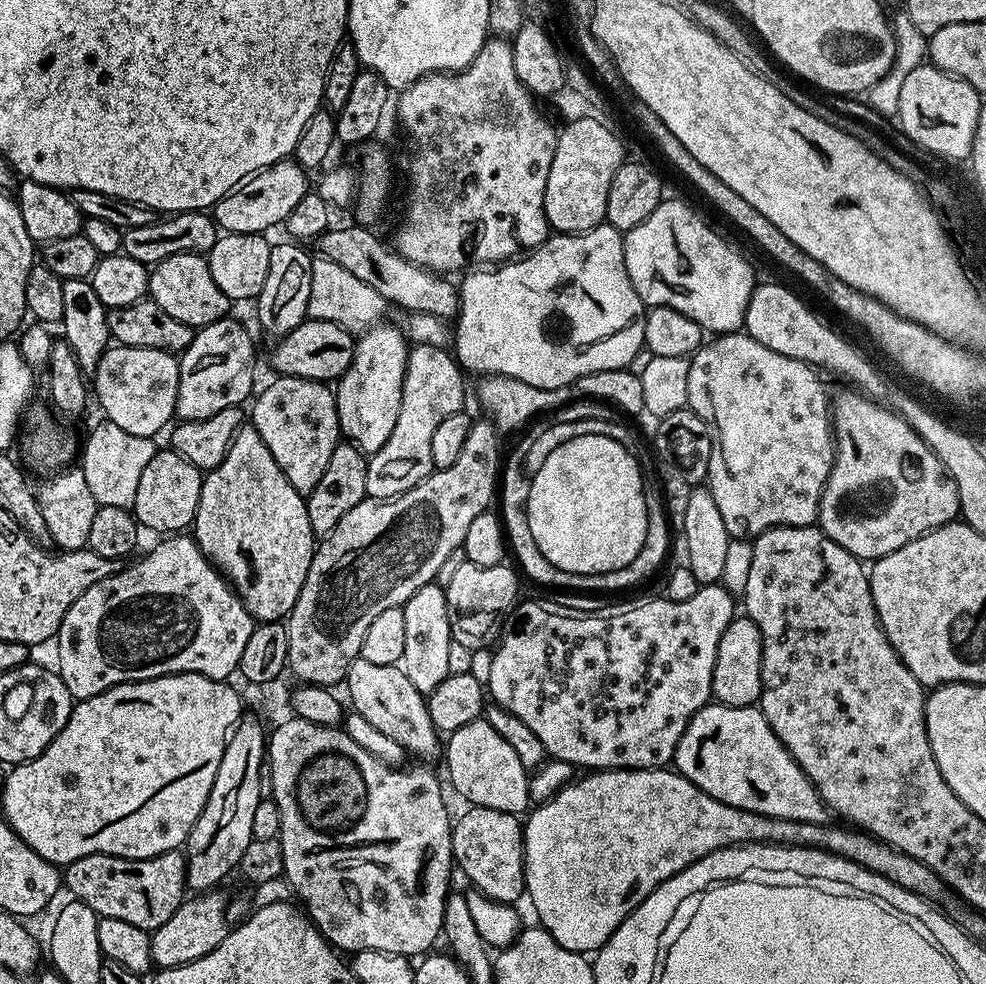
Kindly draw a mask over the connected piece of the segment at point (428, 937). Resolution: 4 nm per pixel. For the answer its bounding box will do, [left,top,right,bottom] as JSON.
[266,718,454,958]

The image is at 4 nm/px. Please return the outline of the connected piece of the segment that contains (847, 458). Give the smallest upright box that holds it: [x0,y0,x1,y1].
[818,390,960,562]

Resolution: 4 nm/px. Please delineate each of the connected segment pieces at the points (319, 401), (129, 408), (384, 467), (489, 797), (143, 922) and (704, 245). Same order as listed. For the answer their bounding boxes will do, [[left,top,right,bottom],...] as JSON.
[[250,375,342,494],[94,346,180,437],[366,344,465,500],[442,719,529,814],[62,850,188,934],[624,198,758,334]]

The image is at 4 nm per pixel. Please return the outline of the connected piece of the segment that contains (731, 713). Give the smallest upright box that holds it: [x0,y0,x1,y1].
[674,702,830,823]

